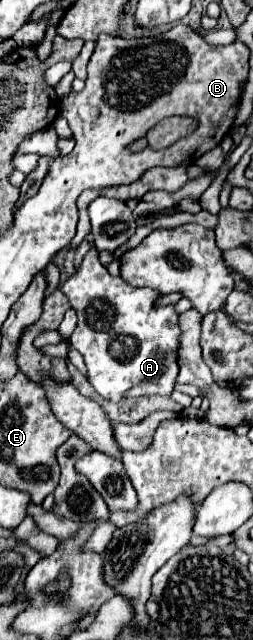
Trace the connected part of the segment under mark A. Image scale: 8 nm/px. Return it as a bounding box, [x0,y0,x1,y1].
[61,248,179,400]

